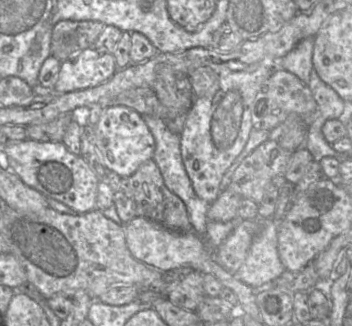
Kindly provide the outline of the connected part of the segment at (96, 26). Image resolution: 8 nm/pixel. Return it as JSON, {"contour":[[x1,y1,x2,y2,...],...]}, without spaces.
{"contour":[[61,20,56,23,51,36,51,54,64,61,79,52,92,48,105,24,98,21]]}

